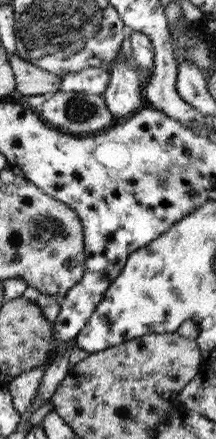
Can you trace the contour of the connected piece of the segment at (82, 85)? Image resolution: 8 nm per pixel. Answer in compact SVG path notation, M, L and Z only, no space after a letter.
M90 66L79 72L68 72L62 77L60 90L63 92L85 92L103 94L110 81L110 71L97 66Z

